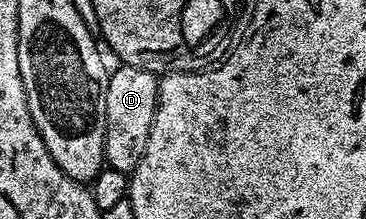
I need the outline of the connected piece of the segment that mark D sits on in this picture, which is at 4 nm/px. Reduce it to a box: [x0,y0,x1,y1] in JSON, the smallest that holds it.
[104,65,159,173]

